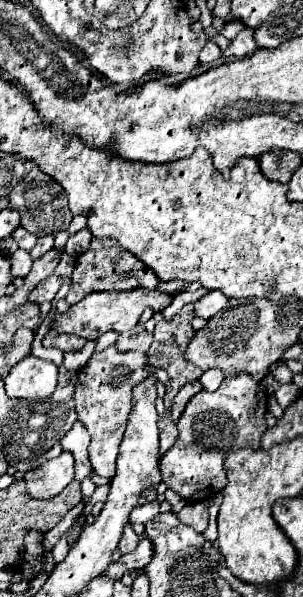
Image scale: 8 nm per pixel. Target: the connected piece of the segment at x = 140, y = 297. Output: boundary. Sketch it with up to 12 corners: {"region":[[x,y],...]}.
{"region":[[143,288],[91,292],[53,328],[91,340],[127,332],[171,294]]}

